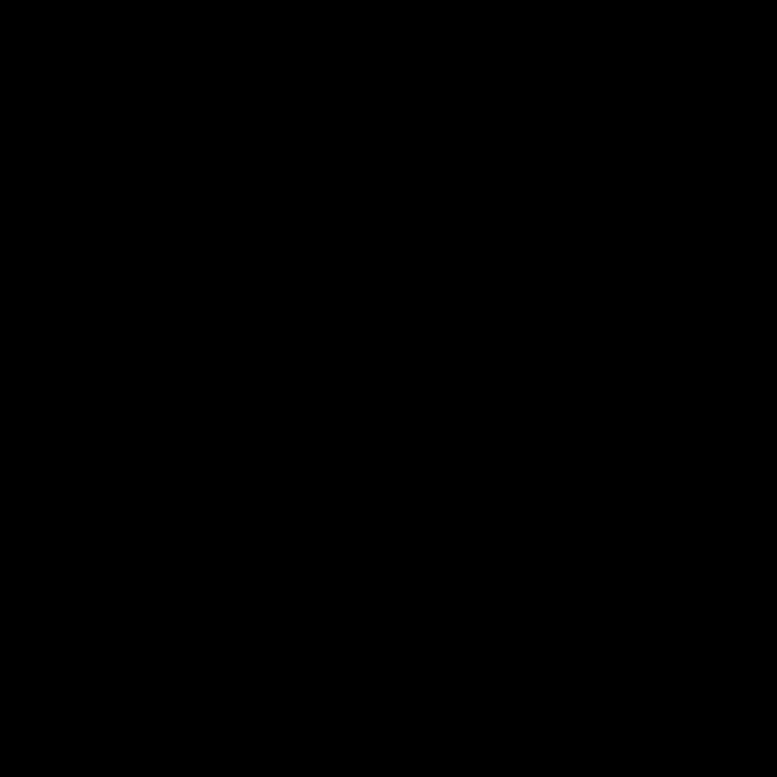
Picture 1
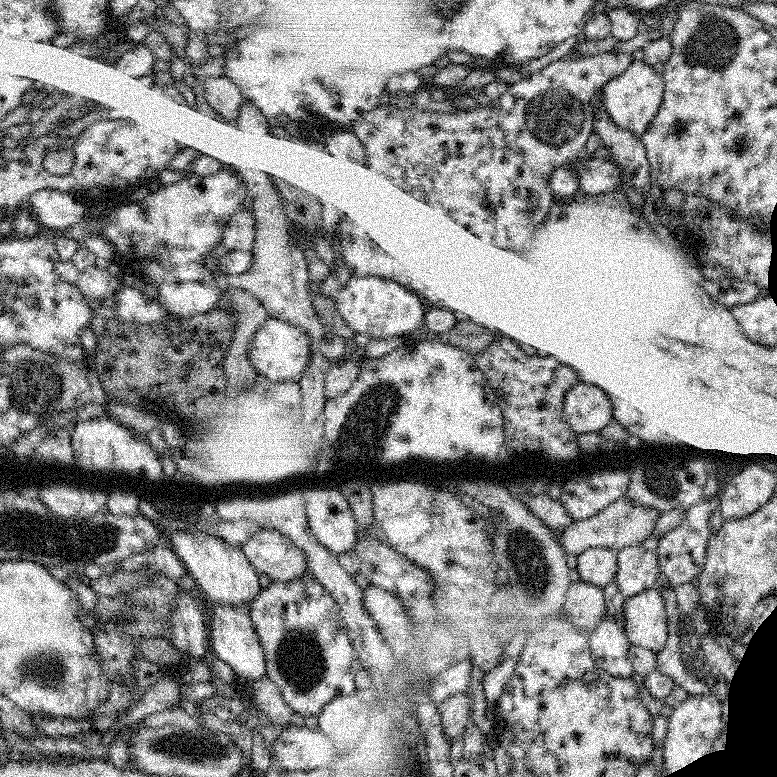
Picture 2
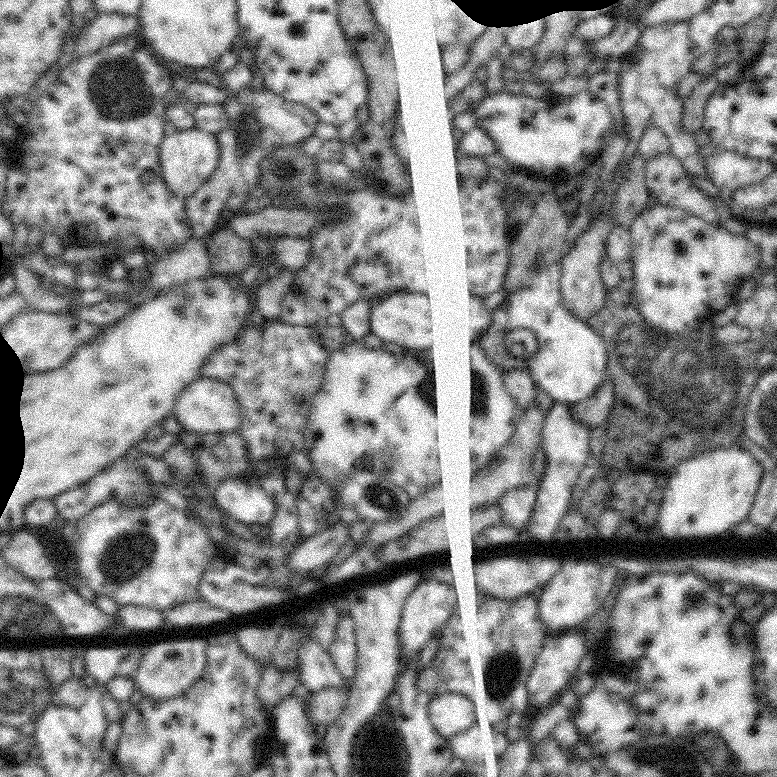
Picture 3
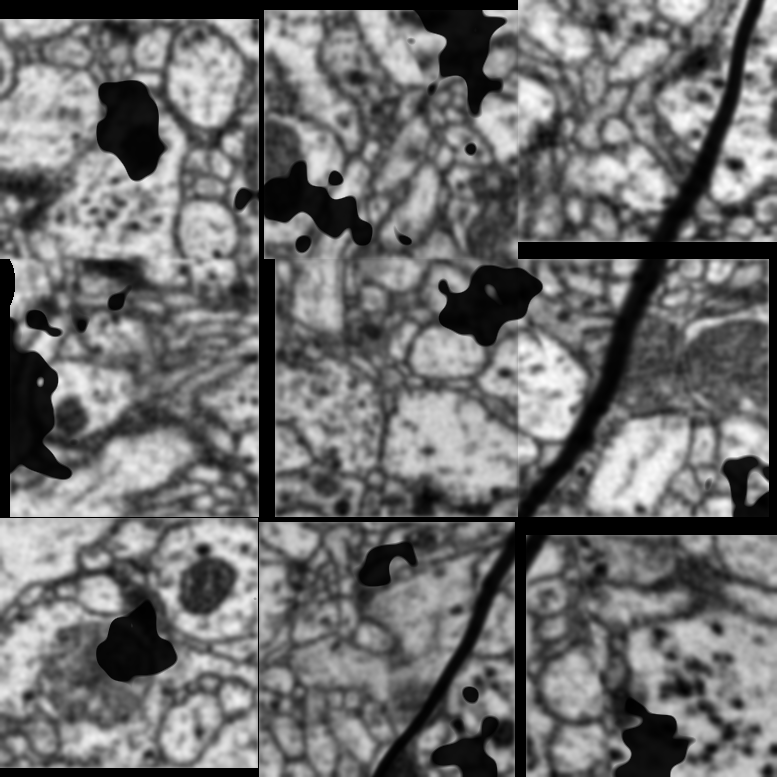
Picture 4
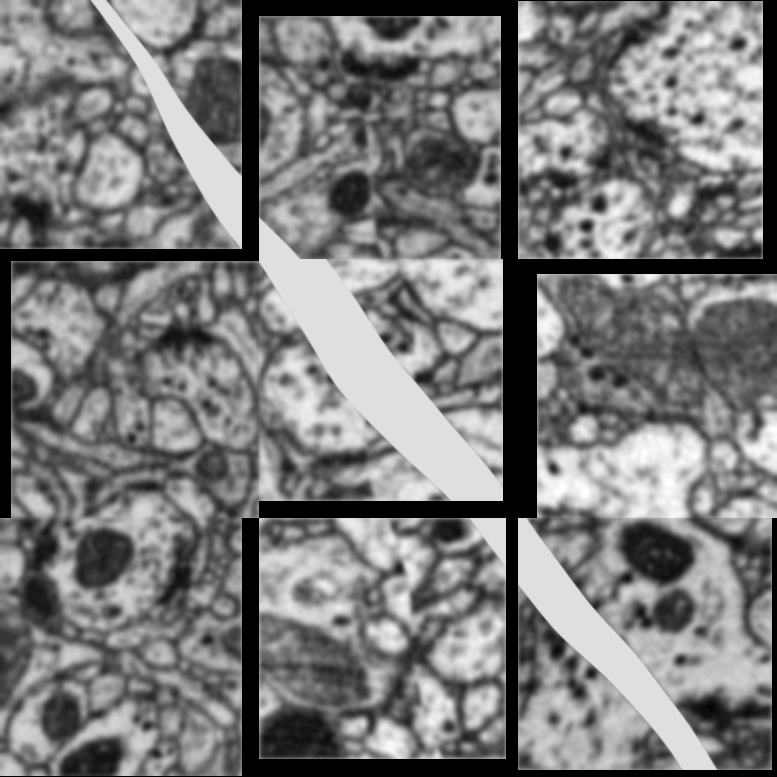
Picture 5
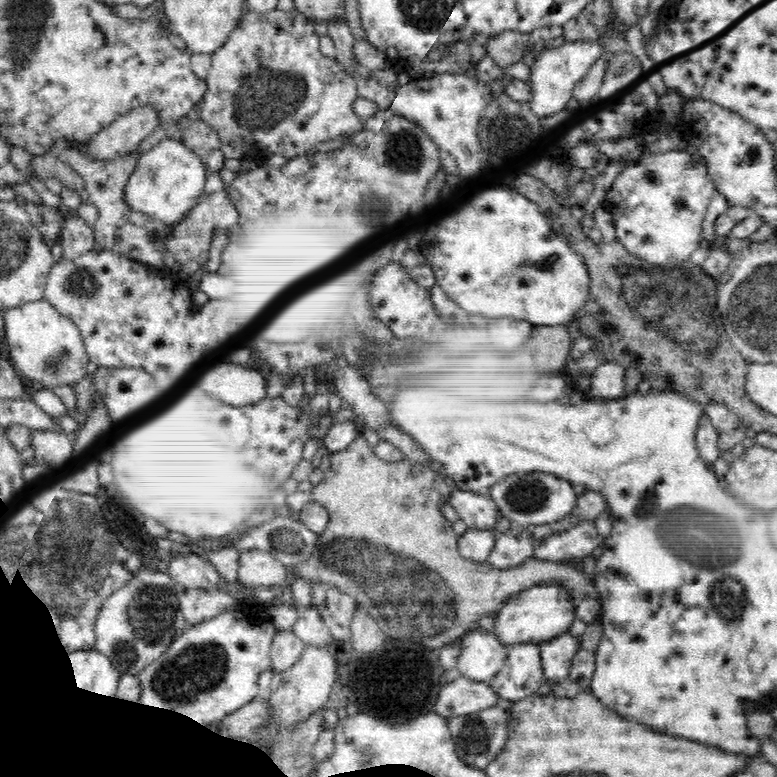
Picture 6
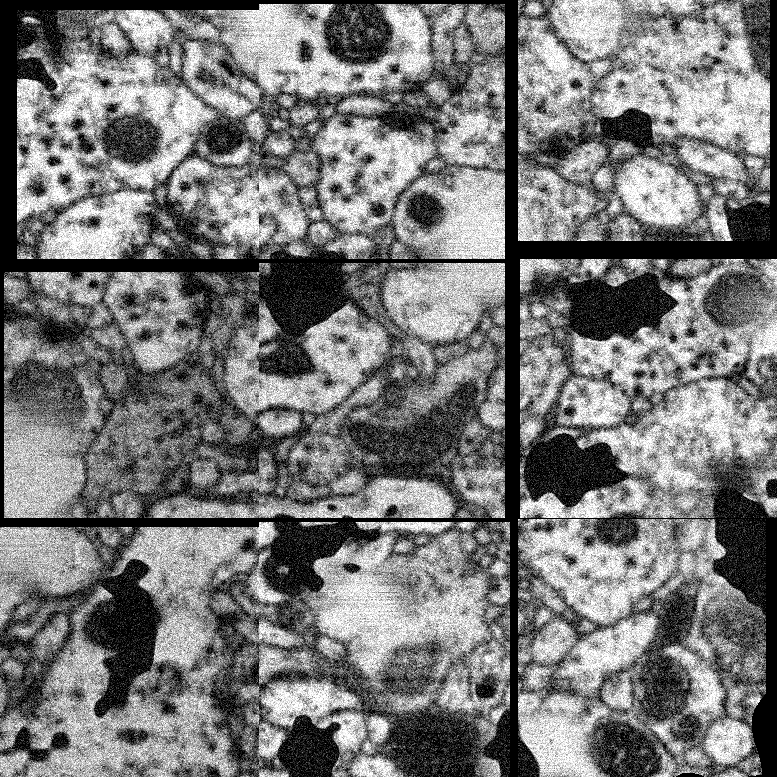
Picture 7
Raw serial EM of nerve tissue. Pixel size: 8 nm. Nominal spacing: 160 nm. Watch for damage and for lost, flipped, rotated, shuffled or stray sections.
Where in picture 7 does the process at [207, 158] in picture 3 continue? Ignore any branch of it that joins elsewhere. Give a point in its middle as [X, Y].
[654, 193]

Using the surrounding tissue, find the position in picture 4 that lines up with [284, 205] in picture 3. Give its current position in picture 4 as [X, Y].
[318, 242]

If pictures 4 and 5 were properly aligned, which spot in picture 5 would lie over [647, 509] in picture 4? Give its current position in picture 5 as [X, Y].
[666, 492]

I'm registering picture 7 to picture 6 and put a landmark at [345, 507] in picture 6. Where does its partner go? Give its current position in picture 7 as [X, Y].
[468, 578]

